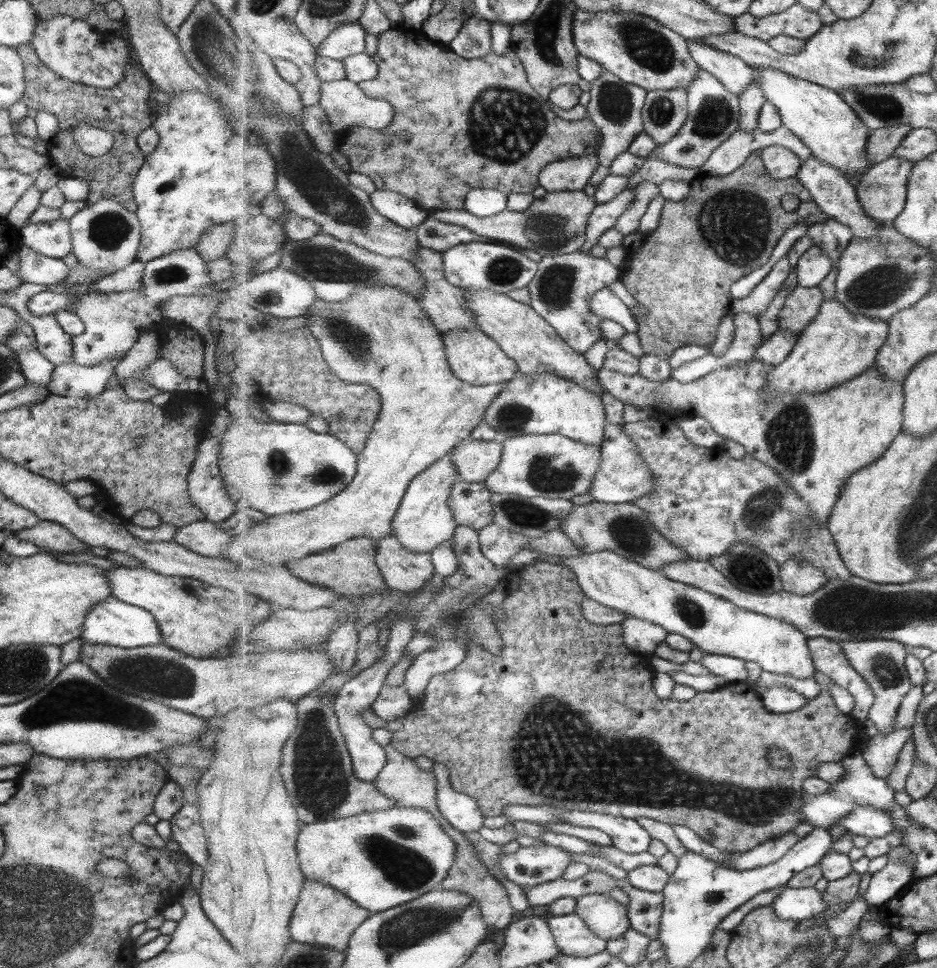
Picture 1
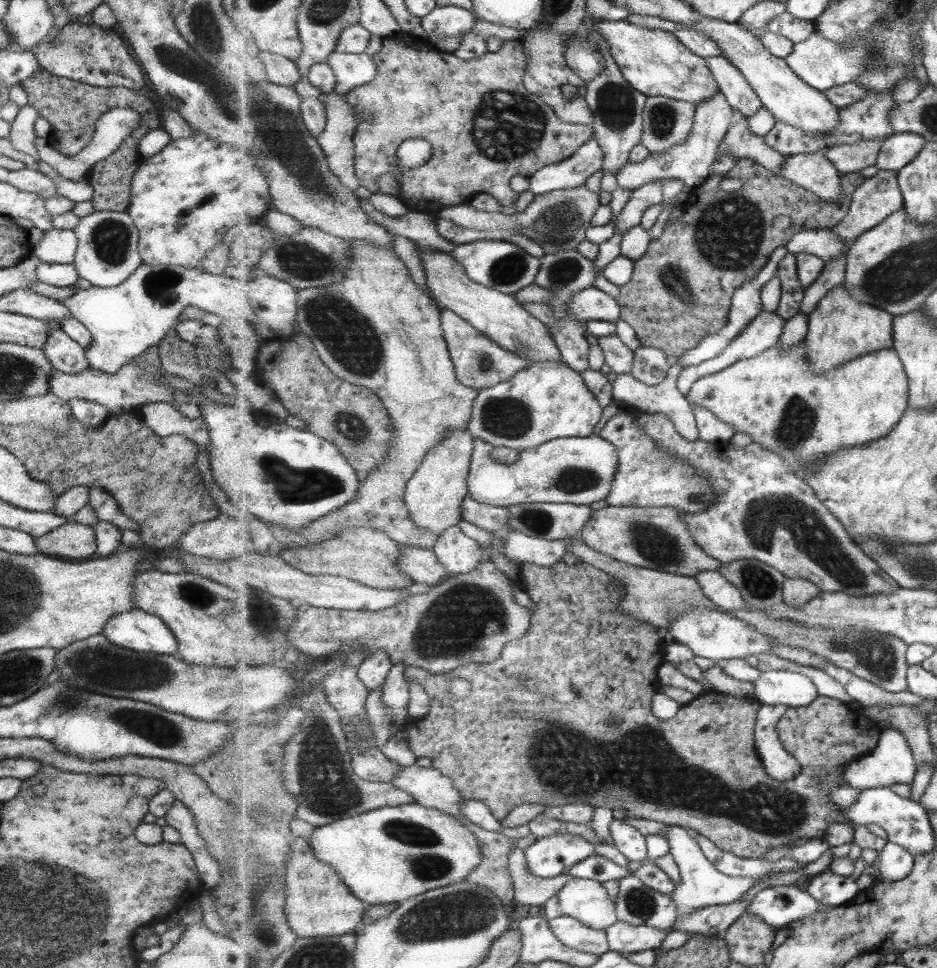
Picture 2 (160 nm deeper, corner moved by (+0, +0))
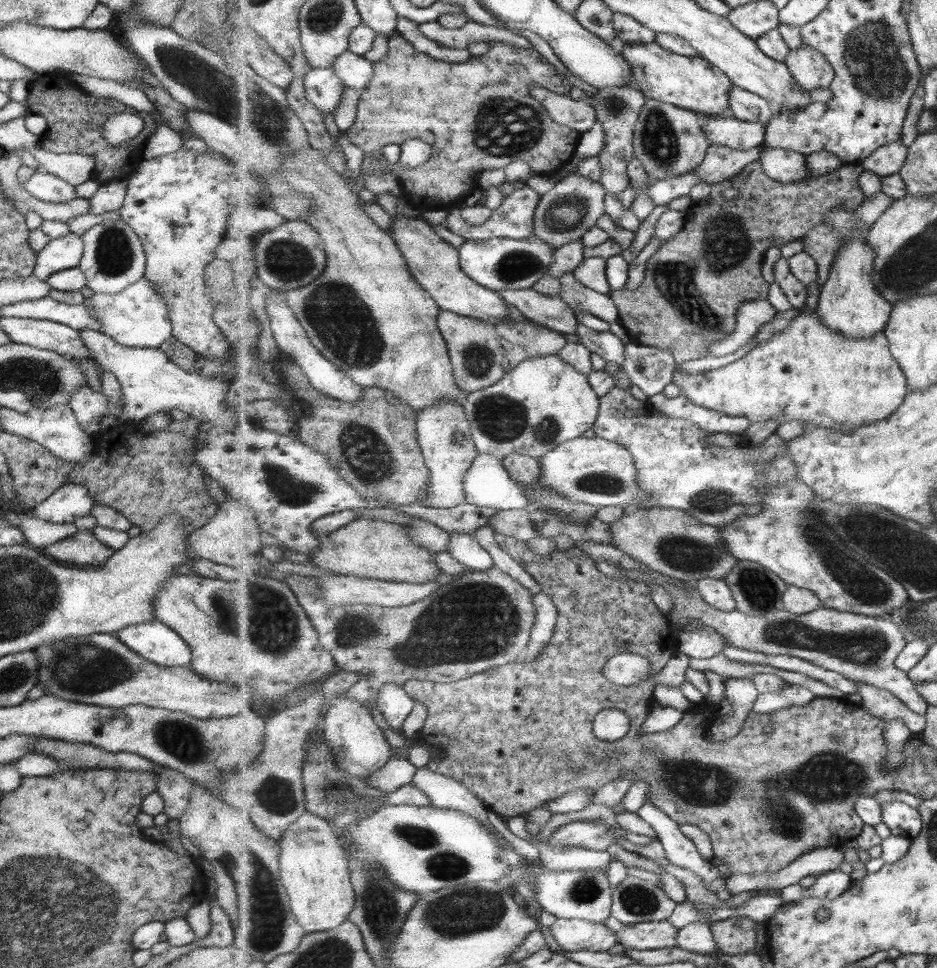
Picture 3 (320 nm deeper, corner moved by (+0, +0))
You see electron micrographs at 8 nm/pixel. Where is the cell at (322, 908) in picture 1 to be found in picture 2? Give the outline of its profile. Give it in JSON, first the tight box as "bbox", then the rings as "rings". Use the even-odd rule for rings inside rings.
{"bbox":[286,818,368,938],"rings":[[[301,818],[293,819],[293,844],[289,852],[287,866],[286,913],[289,926],[299,937],[315,938],[319,936],[332,937],[357,932],[368,905],[365,904],[349,886],[343,882],[340,874],[329,863],[323,862],[313,854],[311,838],[316,827]]]}

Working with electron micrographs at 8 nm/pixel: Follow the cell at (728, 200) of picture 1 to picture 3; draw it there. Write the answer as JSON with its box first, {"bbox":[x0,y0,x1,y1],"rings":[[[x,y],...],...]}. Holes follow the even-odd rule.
{"bbox":[609,160,865,369],"rings":[[[759,160],[748,164],[735,178],[711,184],[710,198],[689,207],[683,230],[663,243],[659,252],[649,260],[645,280],[640,286],[632,291],[621,289],[609,294],[618,306],[619,322],[628,337],[641,345],[669,350],[680,369],[685,362],[709,357],[713,344],[735,332],[739,307],[746,300],[766,300],[769,296],[770,282],[762,273],[769,248],[783,248],[785,244],[804,237],[814,226],[825,224],[826,214],[837,207],[845,207],[848,211],[859,208],[865,199],[860,185],[864,171],[862,164],[845,165],[838,174],[779,182],[764,171]],[[726,188],[737,188],[738,196],[727,200],[723,196]]]}

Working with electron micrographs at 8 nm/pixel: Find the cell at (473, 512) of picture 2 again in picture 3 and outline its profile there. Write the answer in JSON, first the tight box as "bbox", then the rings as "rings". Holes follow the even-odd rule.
{"bbox":[490,508,540,542],"rings":[[[526,508],[499,510],[495,516],[490,518],[490,526],[501,534],[521,539],[523,542],[529,542],[540,536],[531,513]]]}

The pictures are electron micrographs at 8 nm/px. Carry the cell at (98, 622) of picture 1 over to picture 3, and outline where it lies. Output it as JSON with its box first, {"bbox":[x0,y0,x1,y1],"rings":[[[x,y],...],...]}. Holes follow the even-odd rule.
{"bbox":[113,618,192,668],"rings":[[[155,618],[126,626],[113,635],[129,650],[157,666],[188,668],[192,657],[185,642]]]}

